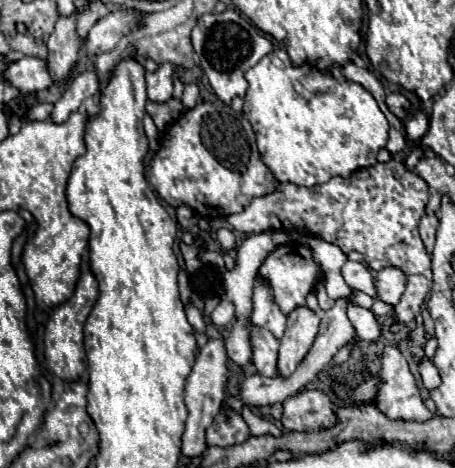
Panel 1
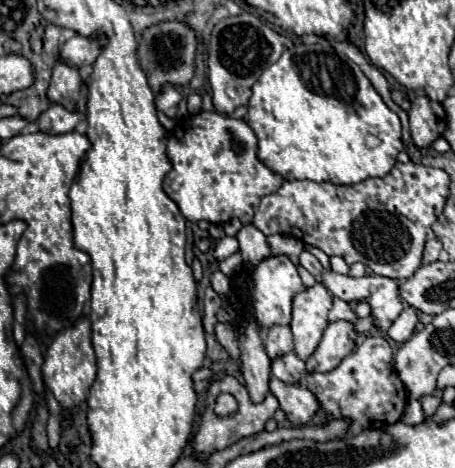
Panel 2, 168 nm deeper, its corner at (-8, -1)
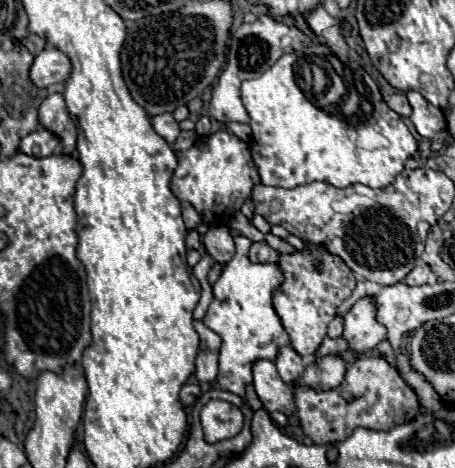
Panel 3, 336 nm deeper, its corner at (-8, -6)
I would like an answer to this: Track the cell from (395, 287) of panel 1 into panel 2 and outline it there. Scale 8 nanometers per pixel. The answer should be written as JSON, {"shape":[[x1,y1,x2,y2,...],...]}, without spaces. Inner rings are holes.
{"shape":[[302,252,300,254,300,264,312,274,312,276,316,276,316,280,318,280,318,276,320,276,320,280,326,284,326,288,334,294,334,296,338,296,338,298,342,298,342,300,366,300,370,306,372,306,372,312,374,312,374,316,376,316,376,322,378,322,378,328,382,328,382,330,388,330,390,328,390,324,400,316,400,312,404,310,404,302,400,302,400,284,398,284,398,280,394,280,394,278,384,278,384,276,362,276,362,278,350,278,350,276,342,276,342,274,336,274,336,272,330,272,330,270,324,270,322,266,320,266,320,262,316,260,316,256,314,254,310,254,310,252]]}

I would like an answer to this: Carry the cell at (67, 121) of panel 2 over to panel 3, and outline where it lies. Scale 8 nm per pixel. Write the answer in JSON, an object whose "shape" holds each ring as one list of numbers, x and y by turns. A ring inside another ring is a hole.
{"shape":[[40,129,40,131,34,131,34,133,26,135,20,141,18,151,24,151,24,155,36,155,40,159,44,155,56,153,58,147,60,147,58,137,54,133,50,133,50,131,46,131,46,129]]}

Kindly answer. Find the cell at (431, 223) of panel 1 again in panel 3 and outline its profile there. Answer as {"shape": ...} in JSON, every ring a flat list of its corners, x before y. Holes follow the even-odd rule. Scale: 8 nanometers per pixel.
{"shape":[[418,263,408,275,406,275,406,283,408,285,424,285,424,283,428,283,428,279,430,279,430,267,428,265,424,265,424,263]]}

